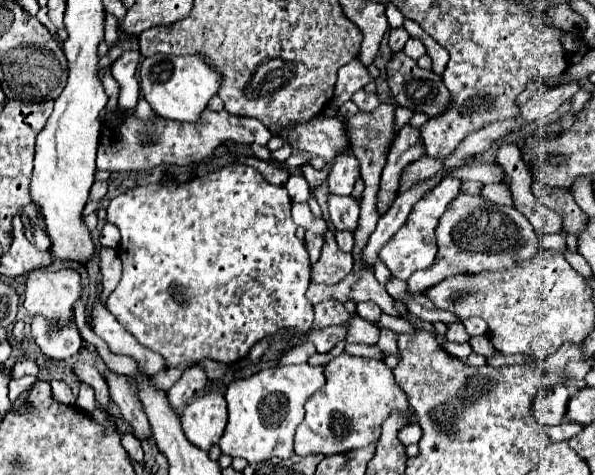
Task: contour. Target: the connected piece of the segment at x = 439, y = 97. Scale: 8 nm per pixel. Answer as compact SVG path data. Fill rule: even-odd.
M394 53L388 63L388 87L396 99L396 105L408 107L414 113L426 113L430 119L434 115L440 115L450 105L450 91L442 83L442 77L434 71L424 71L416 65L414 59L406 57L404 53Z

